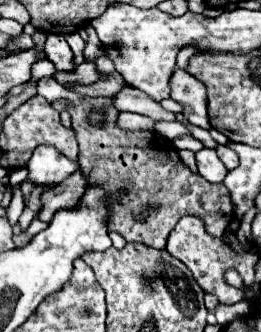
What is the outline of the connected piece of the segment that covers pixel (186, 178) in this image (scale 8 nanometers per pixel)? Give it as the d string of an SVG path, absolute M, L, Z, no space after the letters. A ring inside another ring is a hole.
M45 78L39 80L37 84L37 92L39 96L43 96L49 104L57 102L57 100L67 100L69 106L65 108L71 116L73 122L73 130L77 134L77 142L79 142L79 164L81 164L81 172L85 176L87 186L89 184L113 184L117 186L117 196L113 198L113 216L109 216L109 232L117 232L121 234L127 242L141 242L145 246L151 248L165 248L167 236L169 232L175 228L175 224L179 222L179 218L193 214L203 218L205 222L209 222L209 218L221 218L223 220L223 230L215 230L215 236L221 236L227 226L231 224L233 218L233 210L225 204L231 204L229 200L229 192L225 192L225 186L219 184L209 184L205 178L201 178L199 174L193 174L179 158L177 148L171 144L171 140L163 138L159 132L155 130L123 130L117 124L117 114L119 110L113 108L113 98L83 98L81 96L71 96L69 90L65 90L63 86L59 86L53 78ZM95 108L107 108L107 122L103 128L91 128L87 124L87 116L91 110ZM121 178L125 178L125 184L117 184Z

